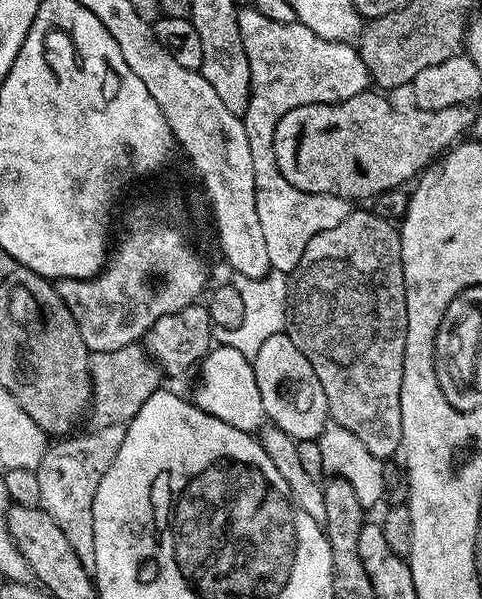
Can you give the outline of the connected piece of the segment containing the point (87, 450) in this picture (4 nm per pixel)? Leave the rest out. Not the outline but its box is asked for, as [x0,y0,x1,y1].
[34,424,127,572]

